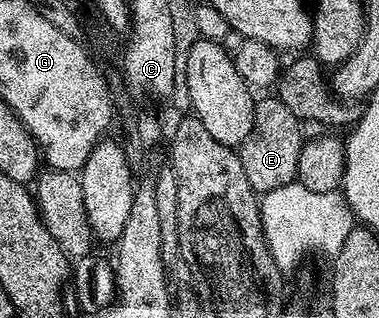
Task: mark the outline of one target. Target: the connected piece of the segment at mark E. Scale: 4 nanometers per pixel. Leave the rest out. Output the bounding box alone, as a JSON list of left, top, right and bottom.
[239,96,303,192]

